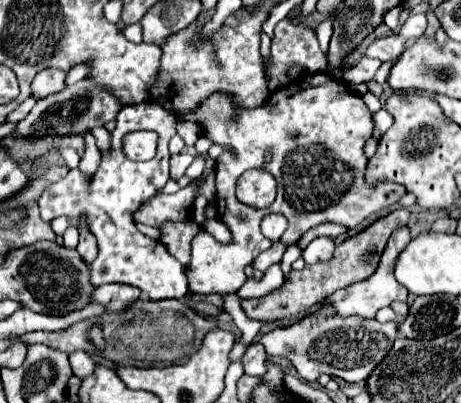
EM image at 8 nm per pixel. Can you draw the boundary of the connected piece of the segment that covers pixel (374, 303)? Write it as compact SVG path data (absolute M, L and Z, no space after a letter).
M401 226L401 230L393 230L389 242L387 242L387 248L381 256L381 262L379 262L379 268L375 270L375 274L363 282L357 282L353 286L347 286L343 290L337 290L335 294L331 294L329 298L325 298L325 302L321 304L323 308L335 308L337 310L337 316L363 316L363 318L375 318L375 312L383 306L389 306L393 300L401 300L405 302L407 300L407 290L405 286L401 286L395 276L393 276L393 264L397 260L397 256L403 252L403 248L409 244L411 240L411 234L409 234L409 228L407 226Z

